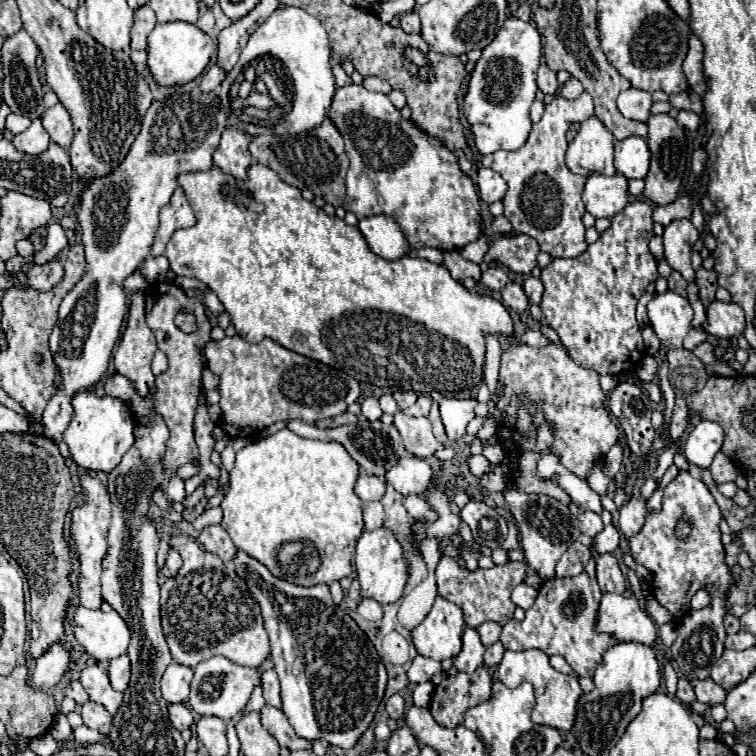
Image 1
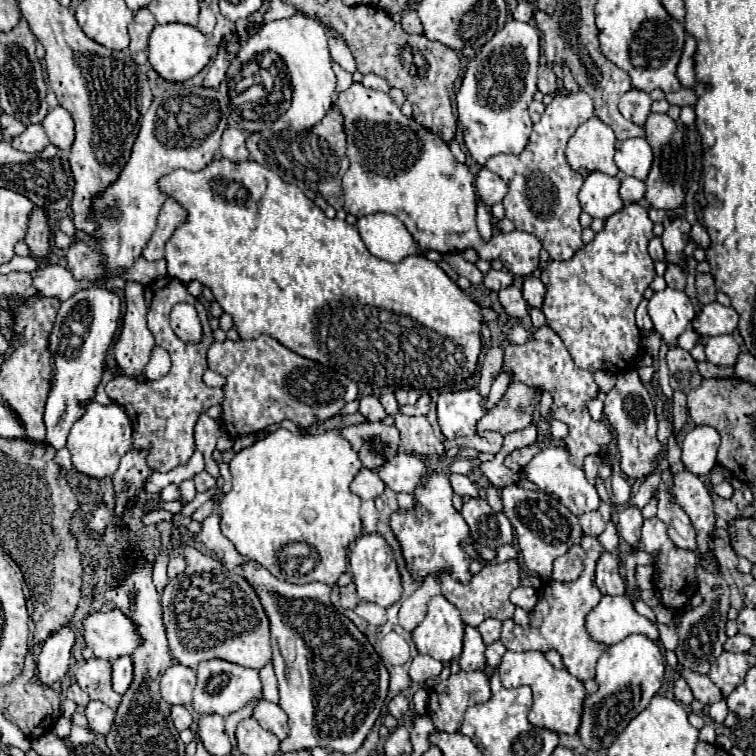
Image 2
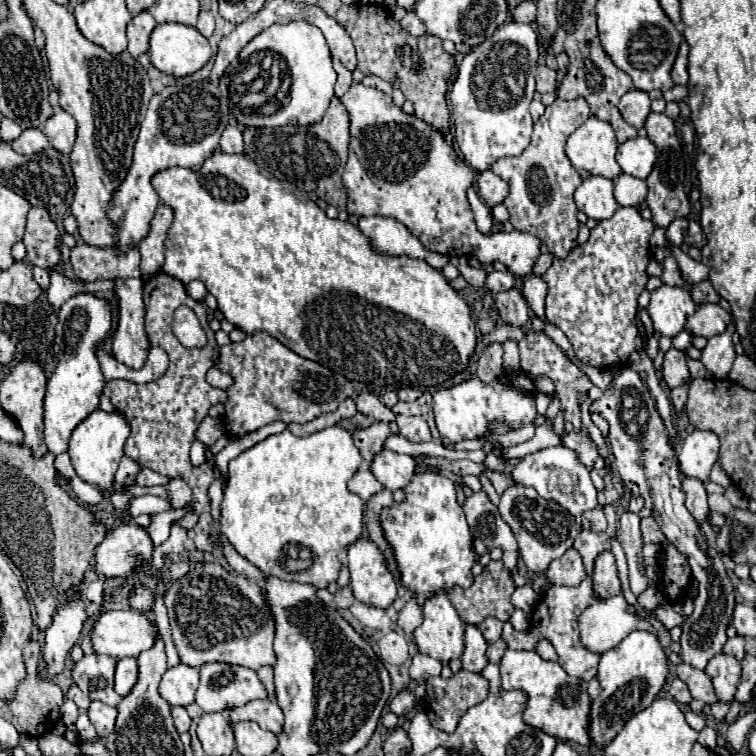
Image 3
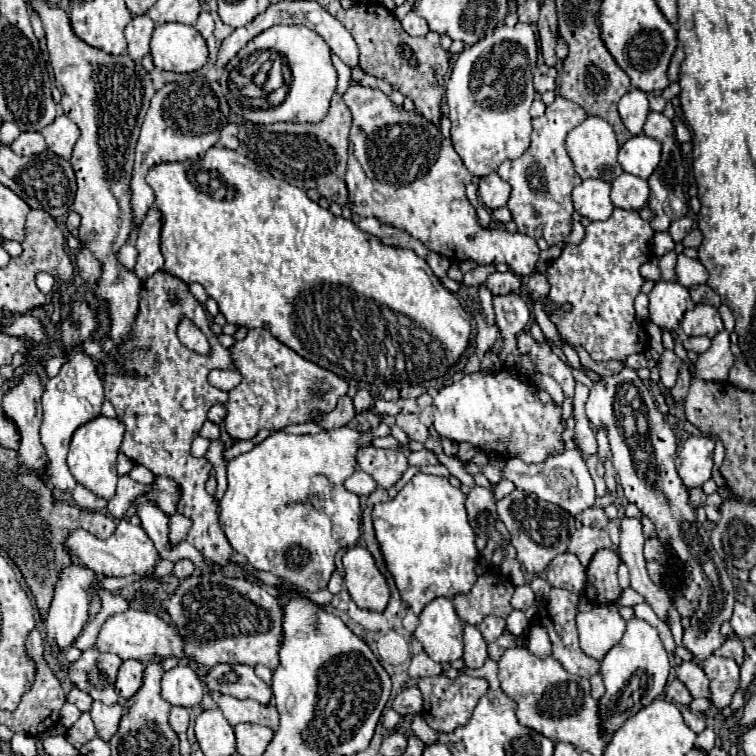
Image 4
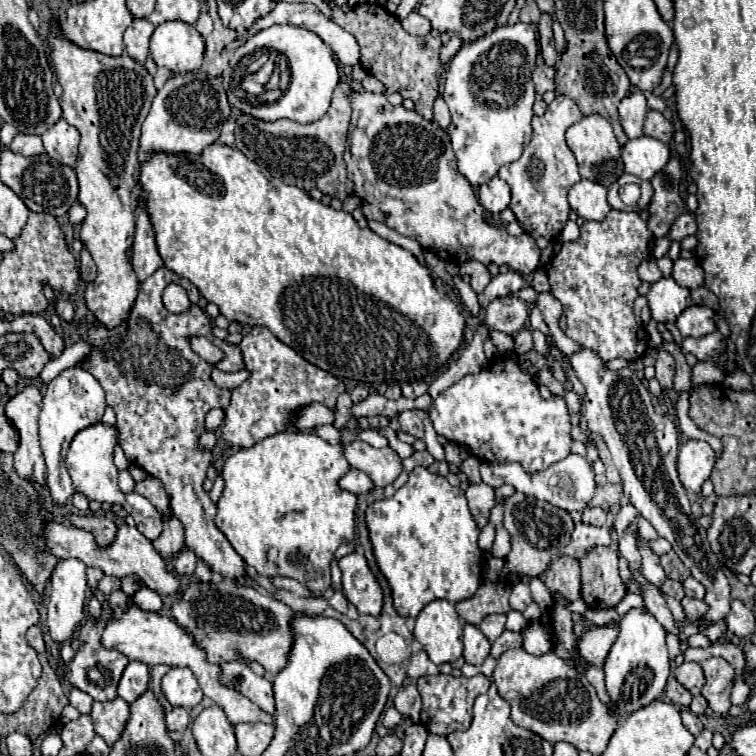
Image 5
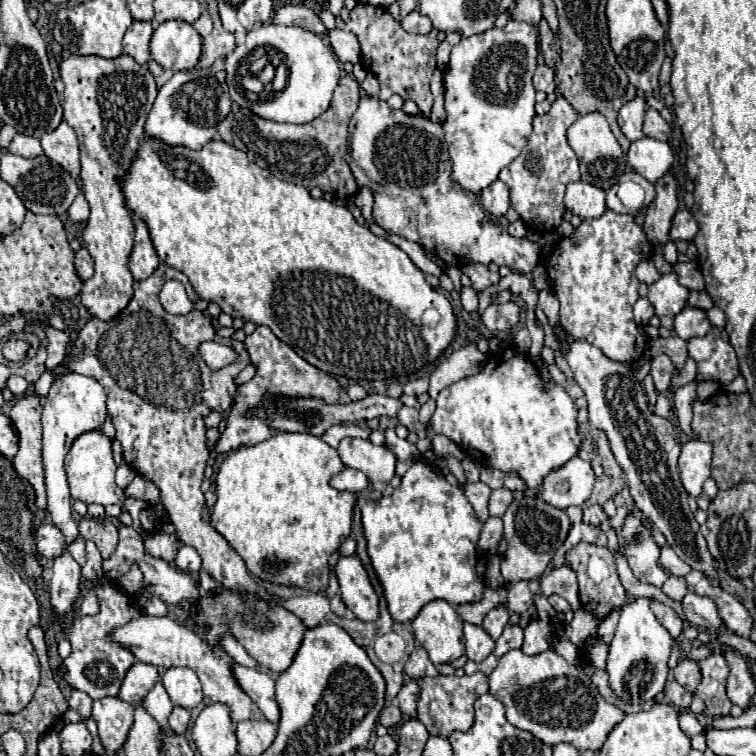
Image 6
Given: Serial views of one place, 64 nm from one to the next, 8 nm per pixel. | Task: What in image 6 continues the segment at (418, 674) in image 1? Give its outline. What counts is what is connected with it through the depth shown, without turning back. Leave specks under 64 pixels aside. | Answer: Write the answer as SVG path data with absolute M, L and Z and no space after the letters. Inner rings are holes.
M418 648L416 652L410 654L410 658L408 658L406 664L404 664L404 672L406 672L410 678L414 678L414 680L424 678L424 676L436 676L436 674L438 674L438 670L436 670L434 664L430 662L430 658L428 658L428 654L426 654L424 648Z

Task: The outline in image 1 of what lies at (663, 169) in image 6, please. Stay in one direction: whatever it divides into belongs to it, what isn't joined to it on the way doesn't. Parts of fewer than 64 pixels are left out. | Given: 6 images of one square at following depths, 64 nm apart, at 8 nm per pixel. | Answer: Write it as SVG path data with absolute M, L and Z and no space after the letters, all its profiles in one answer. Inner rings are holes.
M630 136L614 144L614 166L626 178L644 178L650 166L650 150L644 138Z

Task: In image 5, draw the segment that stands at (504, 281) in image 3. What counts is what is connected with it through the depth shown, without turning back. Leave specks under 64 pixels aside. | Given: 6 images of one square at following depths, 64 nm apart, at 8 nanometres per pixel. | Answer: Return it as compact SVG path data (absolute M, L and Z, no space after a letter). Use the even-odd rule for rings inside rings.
M510 270L506 274L496 274L496 276L492 276L486 290L482 294L478 294L479 304L485 309L486 304L492 302L494 298L508 296L508 294L518 294L524 286L526 286L526 282L518 272Z

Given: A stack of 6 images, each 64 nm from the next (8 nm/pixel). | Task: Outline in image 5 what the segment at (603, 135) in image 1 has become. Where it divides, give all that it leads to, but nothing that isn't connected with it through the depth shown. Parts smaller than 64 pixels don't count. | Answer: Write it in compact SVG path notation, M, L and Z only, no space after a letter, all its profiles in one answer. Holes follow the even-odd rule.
M600 114L584 116L578 124L570 126L566 132L566 142L578 162L578 172L582 178L610 186L612 182L616 182L622 176L624 164L620 164L620 144L614 138L610 122L606 118L602 118Z

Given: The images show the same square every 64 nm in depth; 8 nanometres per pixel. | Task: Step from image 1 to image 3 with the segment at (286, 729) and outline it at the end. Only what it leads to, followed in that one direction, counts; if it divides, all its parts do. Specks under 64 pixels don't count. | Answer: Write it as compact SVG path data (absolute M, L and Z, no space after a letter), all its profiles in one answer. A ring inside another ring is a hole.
M252 700L240 708L232 708L228 712L228 718L232 724L240 720L254 720L260 724L260 728L270 730L274 734L280 734L284 726L284 714L274 700Z

